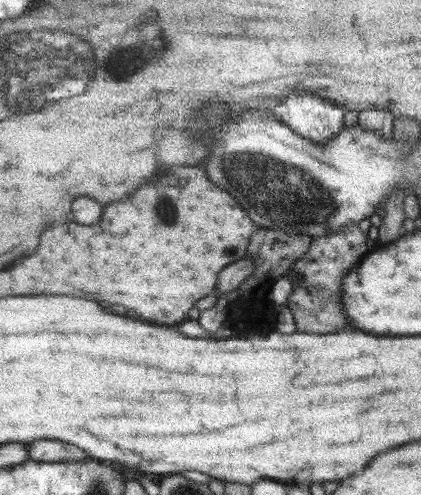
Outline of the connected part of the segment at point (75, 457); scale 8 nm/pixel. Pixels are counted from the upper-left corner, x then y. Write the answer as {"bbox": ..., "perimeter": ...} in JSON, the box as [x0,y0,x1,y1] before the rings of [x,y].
{"bbox":[30,440,93,462],"perimeter":[[[38,440],[30,444],[31,458],[38,462],[80,462],[93,460],[83,448],[59,440]]]}

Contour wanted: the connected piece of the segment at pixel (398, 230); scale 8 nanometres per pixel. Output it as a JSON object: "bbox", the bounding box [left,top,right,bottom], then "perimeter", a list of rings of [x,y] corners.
{"bbox":[372,190,404,247],"perimeter":[[[398,190],[390,202],[384,204],[384,210],[386,210],[386,216],[381,220],[381,228],[379,228],[379,237],[372,244],[375,247],[382,247],[394,242],[399,239],[404,234],[402,234],[402,226],[404,226],[404,216],[403,204],[404,202],[404,192]]]}

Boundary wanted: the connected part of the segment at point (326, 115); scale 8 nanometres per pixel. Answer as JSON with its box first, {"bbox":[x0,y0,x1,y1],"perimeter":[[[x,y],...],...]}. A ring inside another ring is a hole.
{"bbox":[274,92,344,143],"perimeter":[[[292,92],[274,108],[276,118],[284,118],[292,130],[300,130],[304,138],[325,143],[342,128],[344,110],[330,100],[324,100],[310,92]]]}

